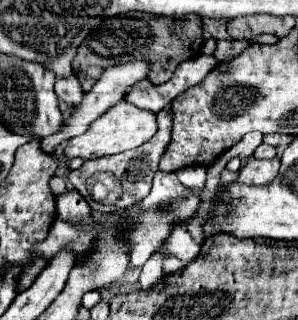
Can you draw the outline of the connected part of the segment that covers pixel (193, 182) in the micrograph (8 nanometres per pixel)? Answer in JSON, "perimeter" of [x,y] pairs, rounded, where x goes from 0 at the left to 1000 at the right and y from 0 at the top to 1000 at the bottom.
{"perimeter":[[[628,516],[628,522],[614,522],[614,528],[587,534],[587,541],[594,541],[594,559],[601,559],[614,578],[628,578],[628,584],[674,591],[674,584],[688,578],[688,547],[695,547],[688,522],[668,522],[668,516]]]}

